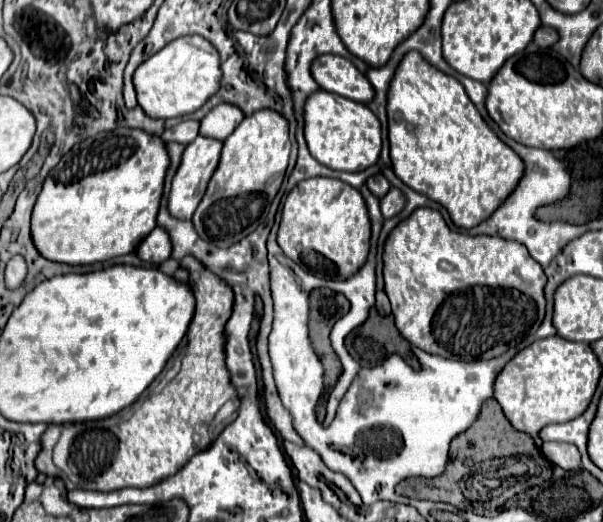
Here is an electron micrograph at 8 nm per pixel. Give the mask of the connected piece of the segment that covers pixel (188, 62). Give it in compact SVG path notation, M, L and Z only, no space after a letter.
M184 35L170 41L136 69L134 87L146 115L170 119L198 111L214 93L218 93L220 79L220 55L214 45L200 35Z

